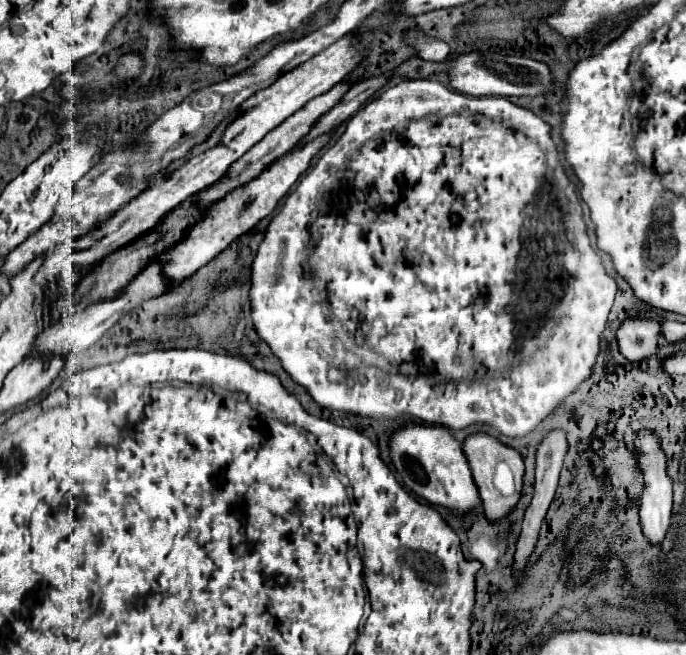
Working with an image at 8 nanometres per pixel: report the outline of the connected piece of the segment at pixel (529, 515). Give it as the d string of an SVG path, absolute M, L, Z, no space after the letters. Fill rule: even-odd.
M552 429L538 445L538 453L536 453L536 483L534 483L534 497L532 497L532 503L524 515L524 523L522 523L522 535L518 539L518 545L516 545L516 571L522 569L528 561L528 555L532 553L534 549L534 543L536 543L536 537L538 537L538 529L540 529L540 523L548 511L548 505L554 497L554 491L556 491L556 485L558 485L558 475L560 475L560 469L562 469L562 461L564 461L564 455L568 451L568 441L566 441L566 431L564 429Z

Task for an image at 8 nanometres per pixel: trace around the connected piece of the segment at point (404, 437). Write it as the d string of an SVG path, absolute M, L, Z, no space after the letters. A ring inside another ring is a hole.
M406 423L404 427L396 429L390 435L388 447L390 447L392 465L396 467L404 485L424 501L460 511L470 511L476 505L480 505L480 495L472 481L472 473L466 463L464 451L448 429Z

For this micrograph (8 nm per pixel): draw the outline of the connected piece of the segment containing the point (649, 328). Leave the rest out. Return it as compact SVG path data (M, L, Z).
M626 319L616 331L620 353L628 361L650 357L660 339L660 323L654 319Z

